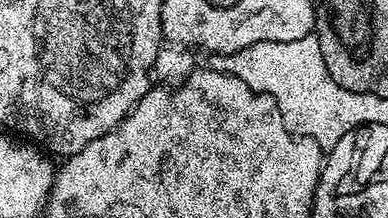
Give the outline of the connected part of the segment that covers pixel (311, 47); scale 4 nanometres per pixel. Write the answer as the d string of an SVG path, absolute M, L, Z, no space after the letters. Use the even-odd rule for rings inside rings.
M313 33L301 37L301 41L261 41L232 55L216 55L213 62L214 70L228 71L245 81L249 89L273 97L285 126L295 135L312 139L321 148L335 147L345 133L365 126L372 118L372 96L341 89L341 85L329 77L319 38Z

